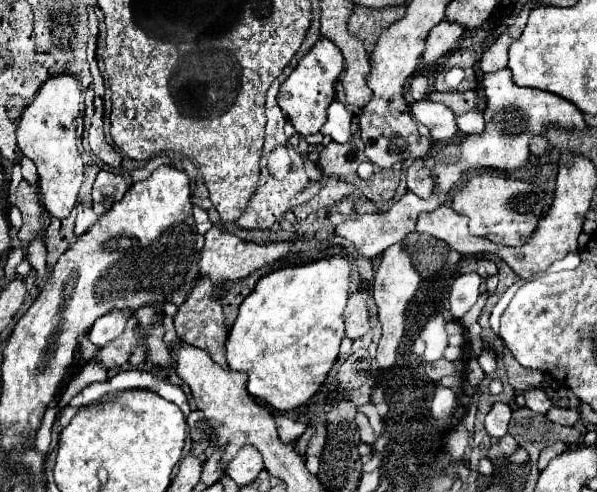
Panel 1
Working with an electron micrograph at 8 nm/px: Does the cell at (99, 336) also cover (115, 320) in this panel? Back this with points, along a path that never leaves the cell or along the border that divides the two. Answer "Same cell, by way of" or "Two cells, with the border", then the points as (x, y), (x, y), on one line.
Same cell, by way of (98, 334)

